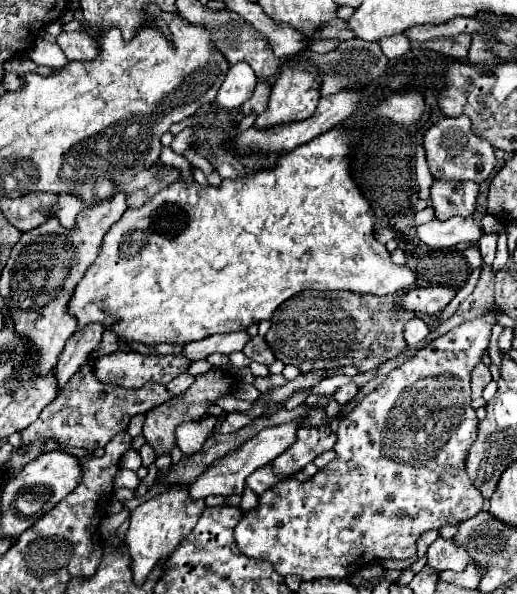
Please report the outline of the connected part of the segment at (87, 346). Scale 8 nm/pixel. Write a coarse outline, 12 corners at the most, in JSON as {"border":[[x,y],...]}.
{"border":[[100,325],[84,327],[64,347],[54,377],[58,391],[102,341]]}

